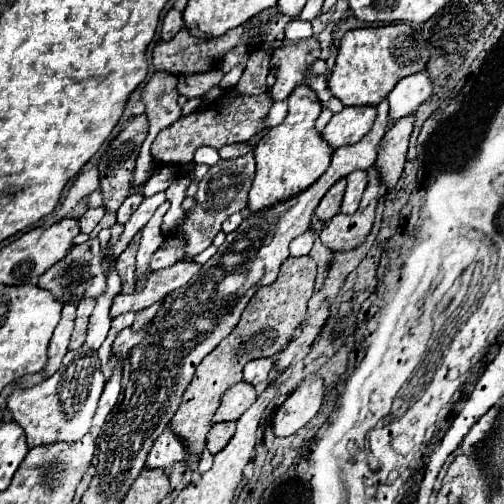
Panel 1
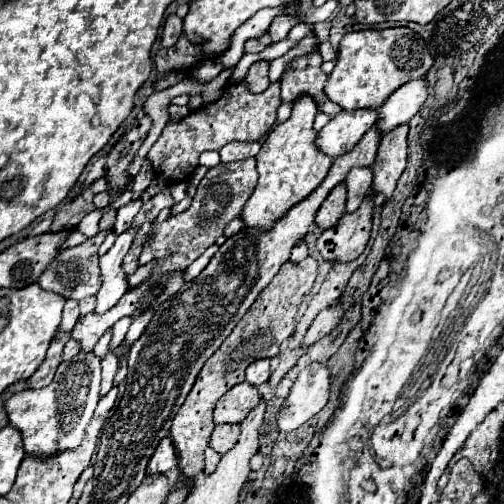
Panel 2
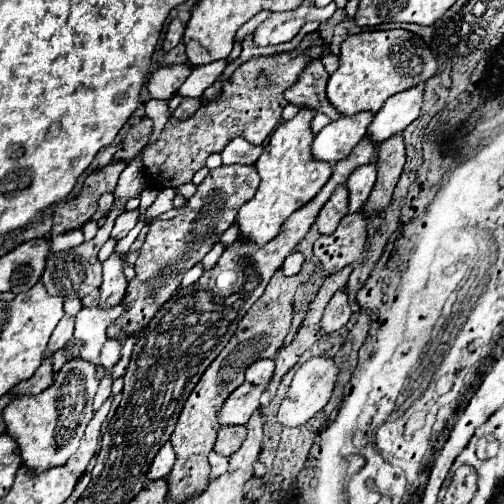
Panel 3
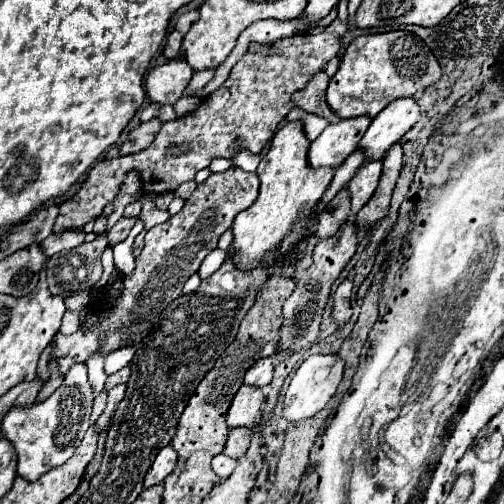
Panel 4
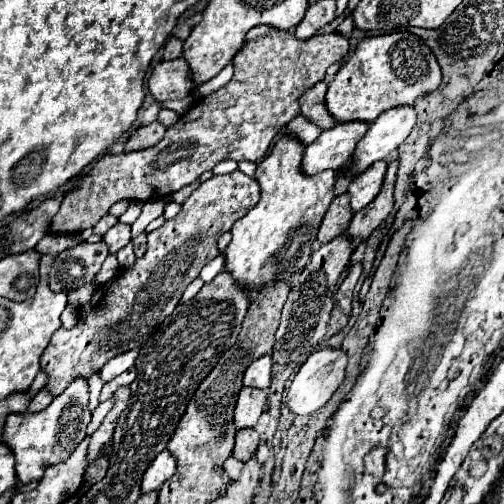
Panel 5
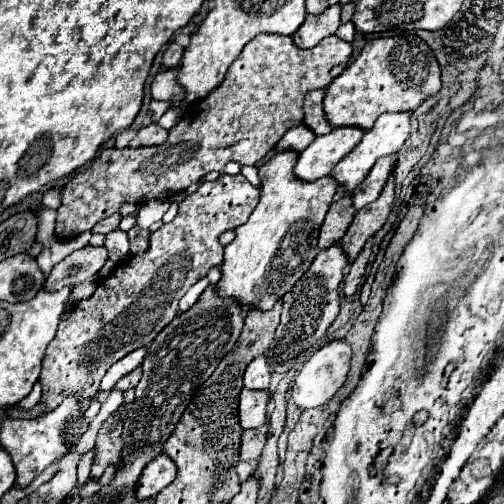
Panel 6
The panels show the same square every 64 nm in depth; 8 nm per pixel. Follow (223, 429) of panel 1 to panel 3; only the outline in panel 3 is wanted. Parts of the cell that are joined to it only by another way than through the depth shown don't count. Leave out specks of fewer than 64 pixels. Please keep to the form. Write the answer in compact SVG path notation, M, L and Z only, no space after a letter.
M226 426L220 430L220 436L216 440L216 452L222 456L232 456L246 438L246 426Z

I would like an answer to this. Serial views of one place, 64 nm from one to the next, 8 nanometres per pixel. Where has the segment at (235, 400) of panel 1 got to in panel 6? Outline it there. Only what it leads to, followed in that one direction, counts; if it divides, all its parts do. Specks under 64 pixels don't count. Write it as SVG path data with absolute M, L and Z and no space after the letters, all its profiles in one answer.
M244 388L244 394L240 394L240 426L244 430L260 428L266 422L268 400L270 400L268 392Z

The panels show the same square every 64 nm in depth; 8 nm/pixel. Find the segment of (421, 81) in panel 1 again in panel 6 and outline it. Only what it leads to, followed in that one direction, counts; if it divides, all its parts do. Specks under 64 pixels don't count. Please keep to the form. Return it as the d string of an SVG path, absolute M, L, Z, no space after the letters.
M400 112L400 114L384 114L384 116L380 116L380 118L376 120L376 124L374 124L368 132L364 132L362 142L360 142L346 158L342 158L342 160L336 164L336 168L332 170L330 176L334 178L334 182L336 182L340 188L346 190L346 194L352 194L352 192L362 184L362 180L368 176L368 172L370 172L370 168L374 166L374 162L376 162L380 156L398 152L398 150L402 148L402 144L406 142L408 134L410 134L410 114Z

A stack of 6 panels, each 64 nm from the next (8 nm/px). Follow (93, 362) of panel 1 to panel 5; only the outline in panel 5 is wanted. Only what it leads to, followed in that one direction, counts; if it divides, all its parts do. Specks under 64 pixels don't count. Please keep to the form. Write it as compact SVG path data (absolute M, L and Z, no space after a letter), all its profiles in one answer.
M74 380L52 404L38 414L12 414L6 418L2 442L14 452L16 474L22 484L42 478L44 470L66 456L84 440L86 426L90 422L88 410L88 384L84 380Z

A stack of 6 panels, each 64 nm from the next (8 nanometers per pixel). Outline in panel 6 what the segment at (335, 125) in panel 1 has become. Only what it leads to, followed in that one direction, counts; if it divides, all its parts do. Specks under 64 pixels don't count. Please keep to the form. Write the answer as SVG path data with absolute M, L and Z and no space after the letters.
M334 128L326 136L318 136L304 152L300 152L294 166L294 176L304 182L314 182L328 176L332 168L352 152L362 140L364 132L358 128Z

